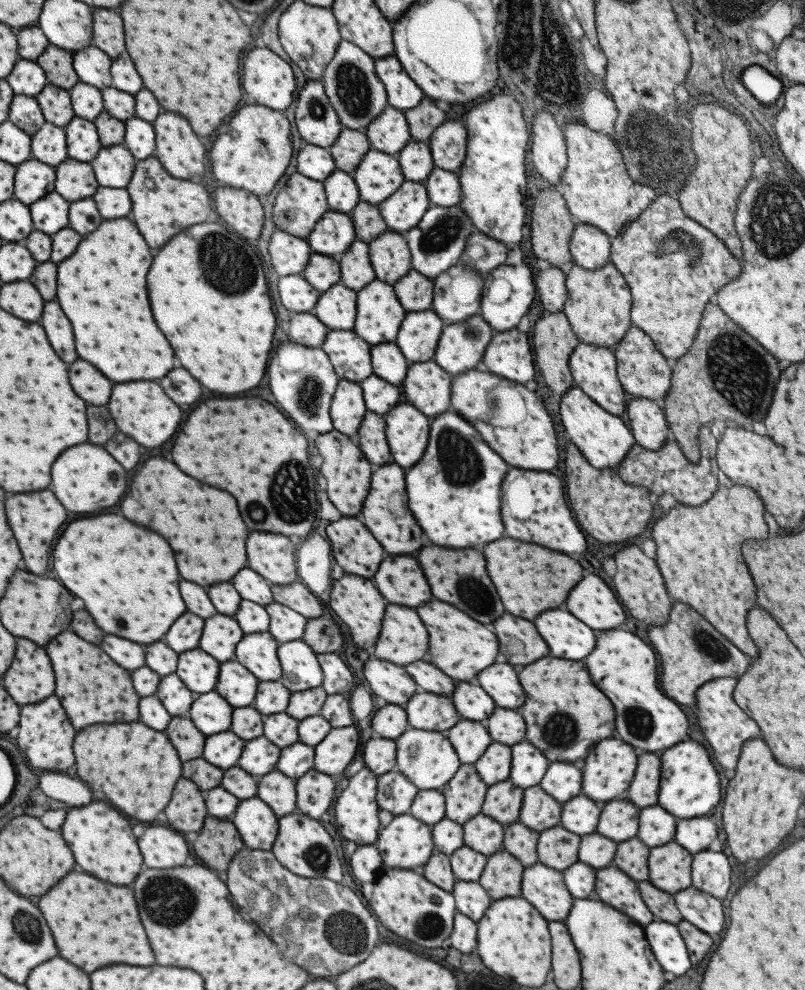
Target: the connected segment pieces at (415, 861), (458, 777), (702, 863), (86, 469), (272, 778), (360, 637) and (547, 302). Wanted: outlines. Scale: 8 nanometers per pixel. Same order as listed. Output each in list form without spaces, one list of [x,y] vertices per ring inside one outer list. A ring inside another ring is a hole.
[[[408,813],[395,816],[379,832],[377,850],[383,864],[389,868],[412,869],[417,865],[423,866],[435,852],[430,826]]]
[[[473,763],[460,764],[455,775],[439,788],[444,798],[445,817],[457,824],[480,812],[486,785],[476,774]]]
[[[702,850],[692,855],[690,862],[690,886],[723,898],[731,882],[729,862],[721,852]]]
[[[79,444],[63,450],[51,466],[49,490],[69,512],[95,512],[113,506],[127,488],[125,470],[99,446]]]
[[[273,770],[257,779],[256,797],[265,802],[276,817],[282,817],[295,810],[294,779]]]
[[[343,574],[343,578],[339,580],[331,580],[330,586],[329,608],[345,622],[353,642],[359,648],[367,648],[375,644],[383,620],[383,608],[385,608],[385,600],[377,592],[377,588],[369,580],[359,576],[349,576],[349,574]]]
[[[553,265],[545,270],[539,269],[534,277],[534,292],[539,295],[539,302],[543,304],[545,312],[561,311],[567,297],[564,278],[565,270],[557,269]]]

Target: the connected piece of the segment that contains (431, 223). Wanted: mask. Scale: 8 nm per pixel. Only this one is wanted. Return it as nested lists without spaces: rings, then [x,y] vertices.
[[[431,204],[419,219],[417,227],[403,234],[410,252],[411,268],[425,278],[433,279],[439,276],[441,272],[459,263],[459,255],[465,247],[465,239],[473,232],[469,218],[459,208],[459,204],[449,208]]]

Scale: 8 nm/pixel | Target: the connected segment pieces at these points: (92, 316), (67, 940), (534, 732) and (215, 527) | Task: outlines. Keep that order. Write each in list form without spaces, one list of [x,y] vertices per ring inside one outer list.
[[[105,220],[91,234],[83,236],[71,258],[65,258],[57,264],[57,294],[55,300],[61,306],[63,314],[71,322],[75,352],[81,360],[95,366],[105,378],[113,382],[129,380],[155,380],[163,378],[167,370],[173,368],[173,352],[153,322],[151,308],[147,302],[145,290],[145,272],[149,268],[151,254],[145,246],[141,234],[133,222]]]
[[[69,872],[39,898],[37,908],[51,928],[57,954],[83,972],[93,972],[107,964],[153,964],[153,954],[137,918],[133,892],[125,886],[105,884],[83,872]]]
[[[545,656],[527,664],[519,674],[519,684],[525,692],[525,706],[517,712],[525,720],[525,736],[529,742],[539,749],[547,760],[557,760],[559,752],[565,746],[575,744],[579,740],[599,742],[603,736],[607,738],[613,730],[613,706],[609,700],[593,686],[587,676],[587,670],[581,662],[559,660]]]
[[[151,458],[141,464],[129,482],[119,512],[127,520],[147,526],[169,542],[183,580],[207,586],[227,582],[237,570],[245,568],[247,528],[241,522],[233,496],[193,480],[165,458]]]

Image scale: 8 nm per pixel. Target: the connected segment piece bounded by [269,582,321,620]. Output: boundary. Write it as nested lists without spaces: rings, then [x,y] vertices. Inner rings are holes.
[[[291,583],[286,585],[269,584],[272,599],[308,619],[321,617],[321,606],[317,598],[309,590],[305,590],[304,583]]]

